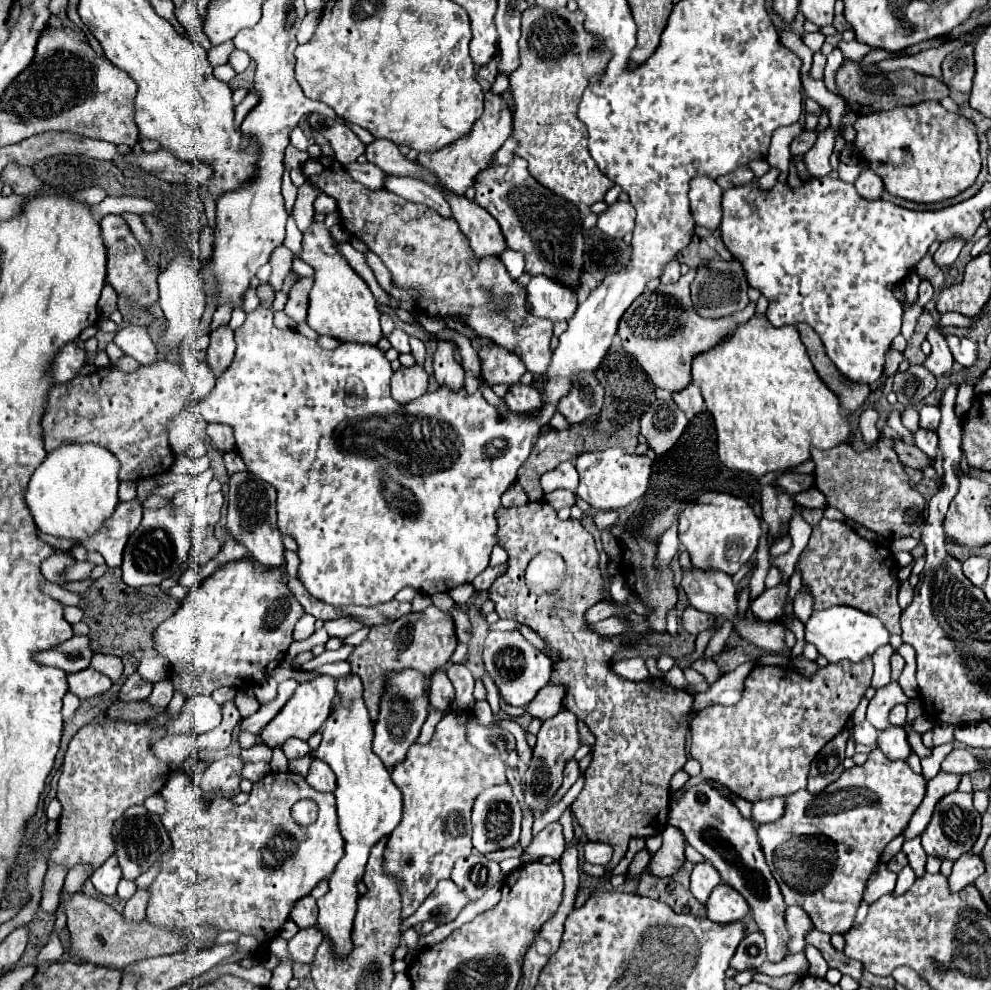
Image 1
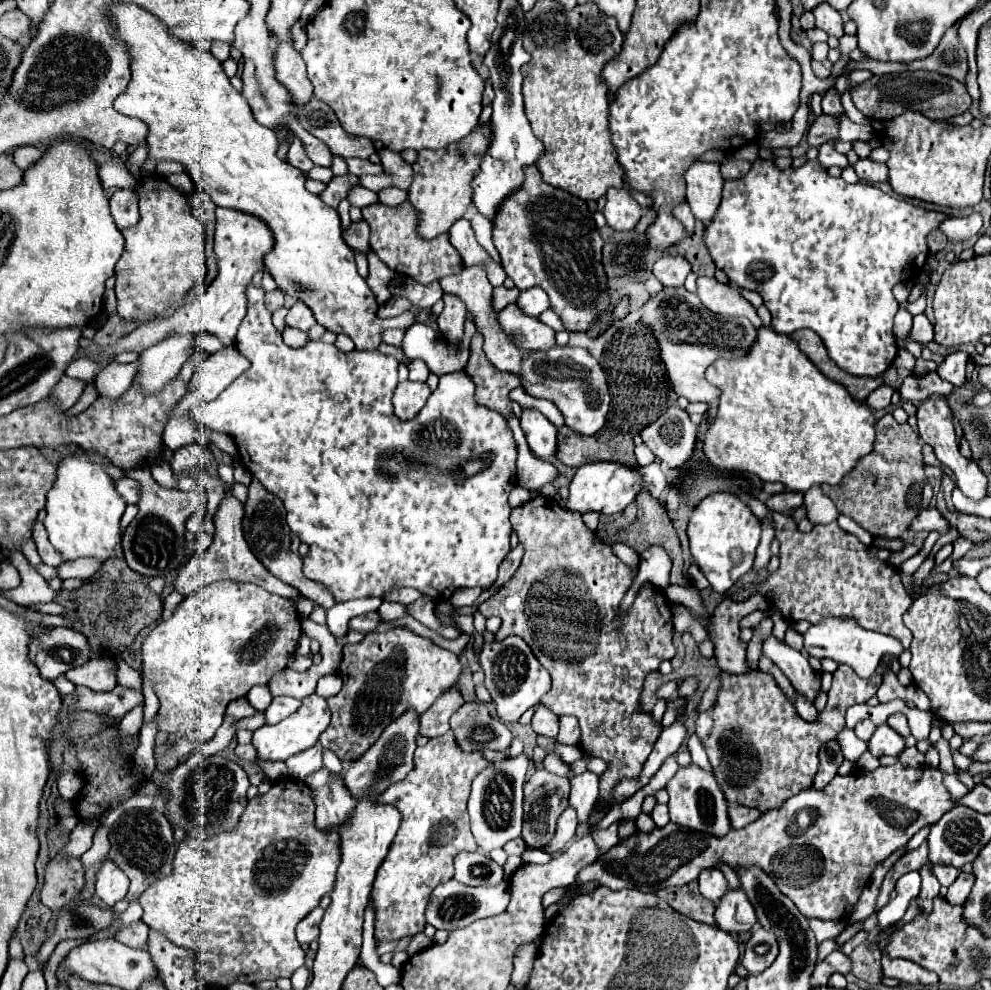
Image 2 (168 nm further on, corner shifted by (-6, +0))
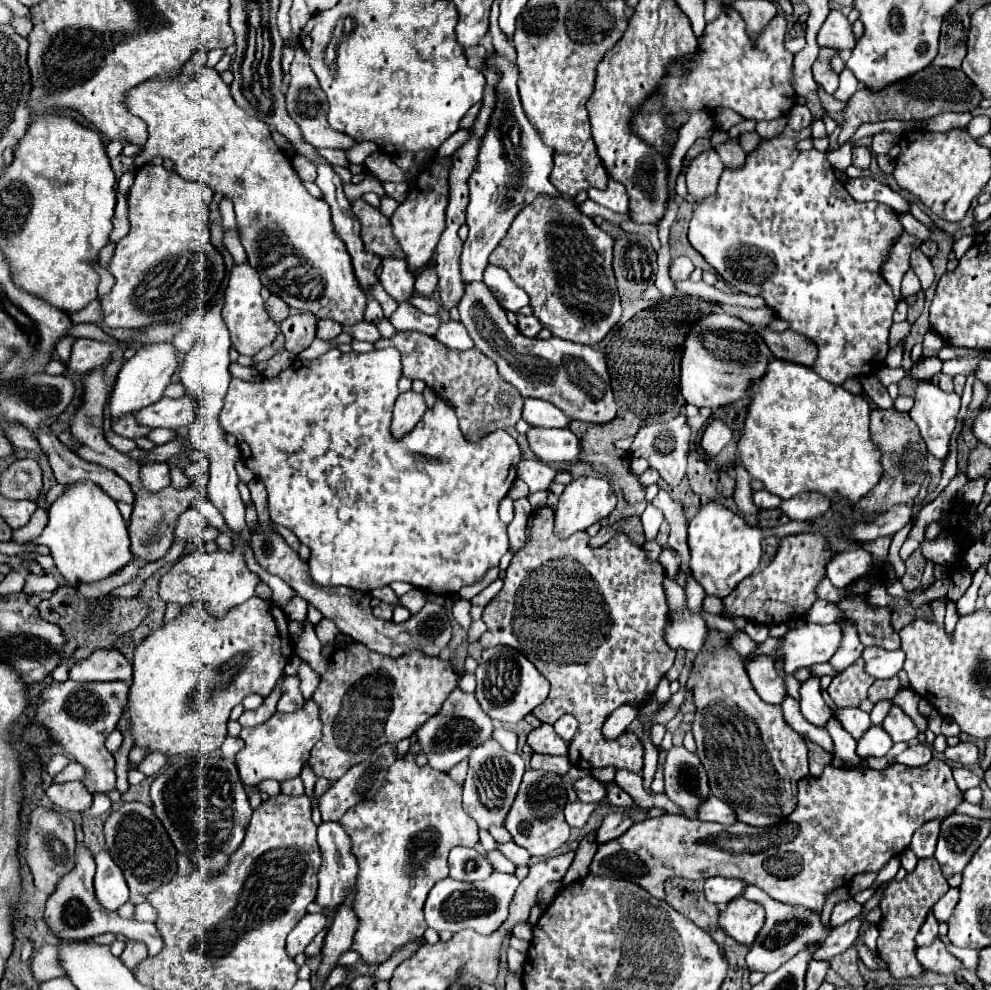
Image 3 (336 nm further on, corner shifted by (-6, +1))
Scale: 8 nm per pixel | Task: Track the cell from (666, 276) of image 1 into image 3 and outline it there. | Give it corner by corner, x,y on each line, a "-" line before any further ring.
676,257
672,263
670,263
670,277
674,281
684,281
690,277
690,273
694,271
694,265
690,263
688,257

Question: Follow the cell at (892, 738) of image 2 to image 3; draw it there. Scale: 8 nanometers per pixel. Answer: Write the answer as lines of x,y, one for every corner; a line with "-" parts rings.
872,725
864,737
858,741
858,747
856,747
856,753
866,759
866,757
884,757
890,749
892,749
892,739
888,737
888,733
878,727
878,725

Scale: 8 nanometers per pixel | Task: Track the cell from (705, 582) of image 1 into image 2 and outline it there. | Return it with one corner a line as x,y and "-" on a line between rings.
770,636
764,642
764,654
776,662
776,666
784,672
800,696
804,696
808,702
816,700
820,692
820,678
814,674
808,660
800,652

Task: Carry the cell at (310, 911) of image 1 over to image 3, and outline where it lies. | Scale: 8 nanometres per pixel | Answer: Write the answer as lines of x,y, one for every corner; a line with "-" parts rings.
322,913
316,915
304,915
304,919
300,919
300,923
290,931
288,939
286,939
286,949
290,957
296,957
300,951
306,949
306,945
316,937
316,933
320,933
328,923
328,917
324,917

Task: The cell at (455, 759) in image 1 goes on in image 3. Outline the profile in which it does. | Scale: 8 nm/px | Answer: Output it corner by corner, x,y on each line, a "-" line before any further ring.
412,741
410,751
388,769
388,781
376,797
368,801
360,801
356,807
348,809
340,823
348,829
352,837
352,853
358,859
360,871
356,881
356,895
354,895
354,911
360,919
358,931
354,935
354,951
362,955
366,963
382,963
386,961
396,947
412,939
420,939
426,931
424,921
424,897
428,889
444,877
448,877
448,863
446,857
452,847
476,847
478,845
478,825
472,817
466,815
462,809
462,783
456,783
446,771
438,771
428,763
420,767
416,763
416,753
420,753
420,741

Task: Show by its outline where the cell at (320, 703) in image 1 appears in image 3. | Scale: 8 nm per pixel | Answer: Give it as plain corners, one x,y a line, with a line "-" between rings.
312,699
306,701
304,707
292,713
276,711
266,723
258,727
244,727
240,737
246,747
236,755
236,765
244,785
258,785
264,779
284,781
290,777
298,777
304,763
310,757
310,749
322,737
322,721
320,721
320,705

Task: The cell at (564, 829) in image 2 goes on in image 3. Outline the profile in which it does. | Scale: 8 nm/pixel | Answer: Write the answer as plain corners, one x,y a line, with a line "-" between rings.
574,801
574,803
568,803
566,809
564,809
564,815
566,815
566,823
570,827
578,827
582,829
588,821
588,817
592,815
592,811
596,809
596,805
590,805
590,803
582,803
582,801

